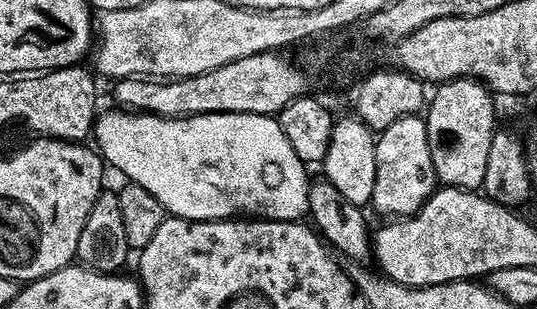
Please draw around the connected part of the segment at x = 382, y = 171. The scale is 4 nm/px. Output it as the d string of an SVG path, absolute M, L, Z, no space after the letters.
M422 114L406 115L393 121L393 125L389 125L384 131L378 132L375 140L375 156L377 177L373 181L370 206L387 215L383 217L414 215L437 187L426 118Z

